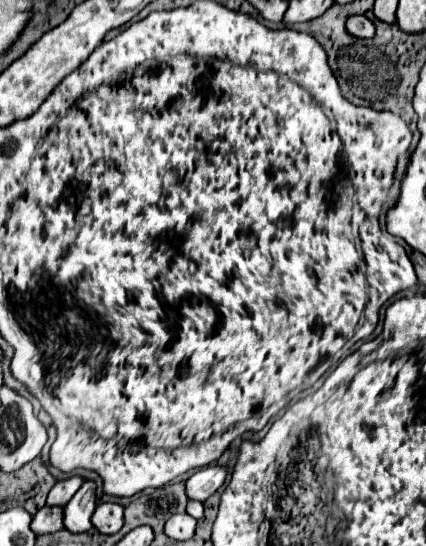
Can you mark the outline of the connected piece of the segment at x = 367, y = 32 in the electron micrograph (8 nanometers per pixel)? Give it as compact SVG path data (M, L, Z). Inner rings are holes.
M351 16L347 20L345 28L355 38L373 38L373 34L375 34L375 24L365 16Z

